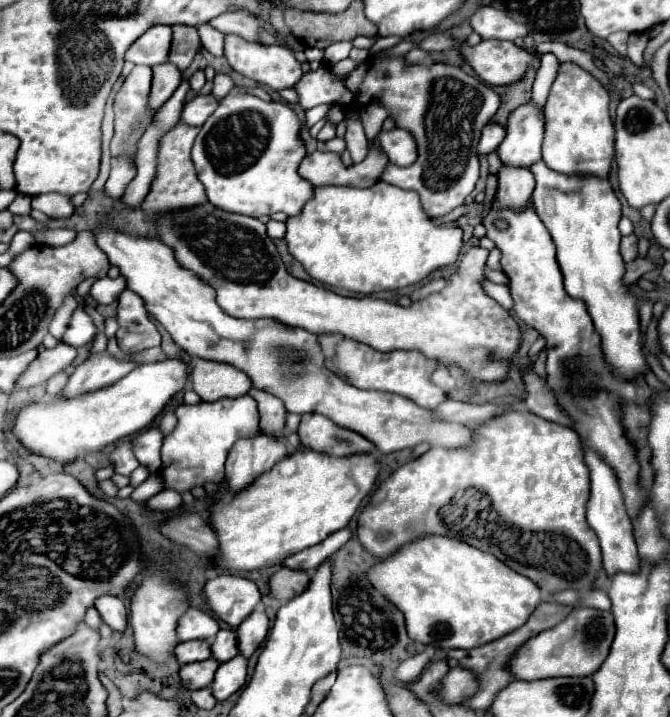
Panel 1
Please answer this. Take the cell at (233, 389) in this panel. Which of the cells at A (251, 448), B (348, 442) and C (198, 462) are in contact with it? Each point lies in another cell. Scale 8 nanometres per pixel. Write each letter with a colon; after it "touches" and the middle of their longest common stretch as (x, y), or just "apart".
A: apart
B: apart
C: touches (223, 397)

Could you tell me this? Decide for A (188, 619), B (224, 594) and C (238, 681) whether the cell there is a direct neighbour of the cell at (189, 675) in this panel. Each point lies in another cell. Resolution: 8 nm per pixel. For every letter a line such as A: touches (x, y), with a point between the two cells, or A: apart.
A: apart
B: apart
C: touches (215, 674)

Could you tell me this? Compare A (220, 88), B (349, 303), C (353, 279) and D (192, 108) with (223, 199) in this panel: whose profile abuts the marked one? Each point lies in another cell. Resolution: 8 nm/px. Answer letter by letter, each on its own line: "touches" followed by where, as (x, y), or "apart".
A: touches (227, 94)
B: touches (232, 212)
C: touches (304, 205)
D: touches (209, 116)

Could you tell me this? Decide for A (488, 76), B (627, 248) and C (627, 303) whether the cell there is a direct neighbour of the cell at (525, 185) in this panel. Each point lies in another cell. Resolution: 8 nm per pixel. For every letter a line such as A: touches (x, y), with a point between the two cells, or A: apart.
A: apart
B: apart
C: touches (534, 182)

